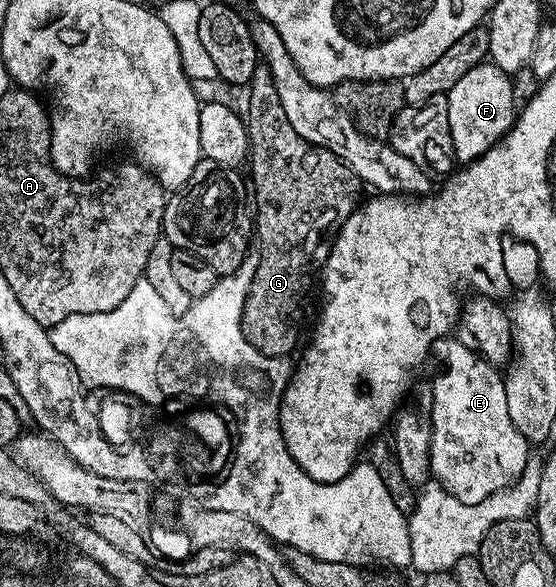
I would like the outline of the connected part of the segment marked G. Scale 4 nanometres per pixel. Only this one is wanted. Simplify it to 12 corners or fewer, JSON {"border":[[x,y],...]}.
{"border":[[248,84],[258,264],[242,332],[286,357],[360,180]]}

